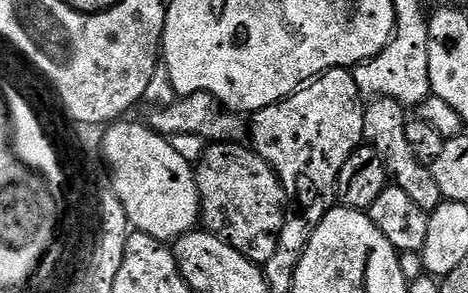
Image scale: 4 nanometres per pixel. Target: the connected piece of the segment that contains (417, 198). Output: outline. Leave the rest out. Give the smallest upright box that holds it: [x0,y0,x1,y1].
[363,97,444,214]

